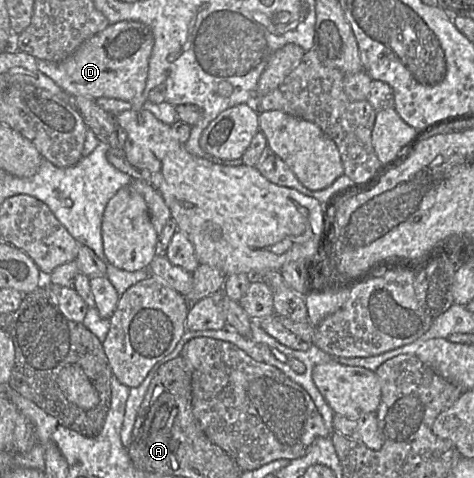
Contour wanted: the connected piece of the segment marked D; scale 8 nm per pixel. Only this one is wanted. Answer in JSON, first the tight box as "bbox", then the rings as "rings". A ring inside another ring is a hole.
{"bbox":[37,21,154,102],"rings":[[[119,21],[86,39],[64,60],[38,60],[37,68],[72,96],[131,102],[143,93],[146,86],[153,45],[154,37],[147,25],[138,21]]]}

